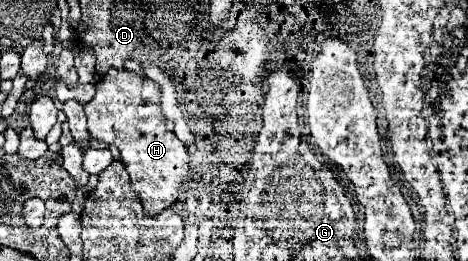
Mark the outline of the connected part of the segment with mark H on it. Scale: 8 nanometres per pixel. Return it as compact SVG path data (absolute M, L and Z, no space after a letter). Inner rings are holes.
M108 69L106 75L102 77L100 83L96 83L96 95L90 103L84 105L84 113L88 117L88 131L94 139L104 141L108 145L116 145L120 149L120 159L130 175L132 189L140 197L144 207L154 207L154 209L164 209L170 207L182 193L182 185L190 179L190 169L192 169L192 157L188 147L182 143L184 137L190 137L190 127L179 124L175 127L175 122L165 116L161 107L161 86L154 81L150 81L144 75L126 71L126 69ZM167 121L174 123L172 131L167 129Z

